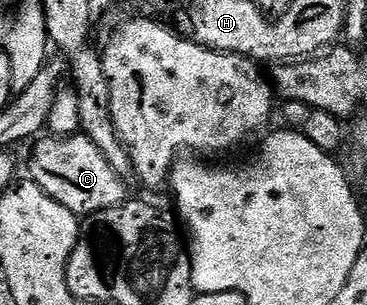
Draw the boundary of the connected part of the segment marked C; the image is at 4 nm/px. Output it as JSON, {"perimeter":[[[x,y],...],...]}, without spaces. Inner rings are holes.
{"perimeter":[[[76,133],[46,138],[40,138],[31,151],[30,178],[45,189],[53,201],[65,205],[65,209],[80,217],[91,217],[96,211],[113,209],[125,202],[128,184],[115,172],[113,165],[105,161],[105,153],[93,145],[88,135]]]}

